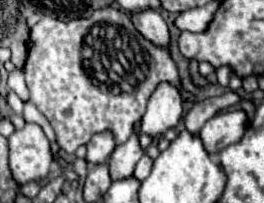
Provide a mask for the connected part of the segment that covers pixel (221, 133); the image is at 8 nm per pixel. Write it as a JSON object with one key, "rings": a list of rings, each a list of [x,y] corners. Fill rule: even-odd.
{"rings":[[[232,110],[212,116],[200,130],[200,138],[210,154],[218,154],[222,148],[238,142],[242,134],[246,132],[246,112],[244,110]]]}

